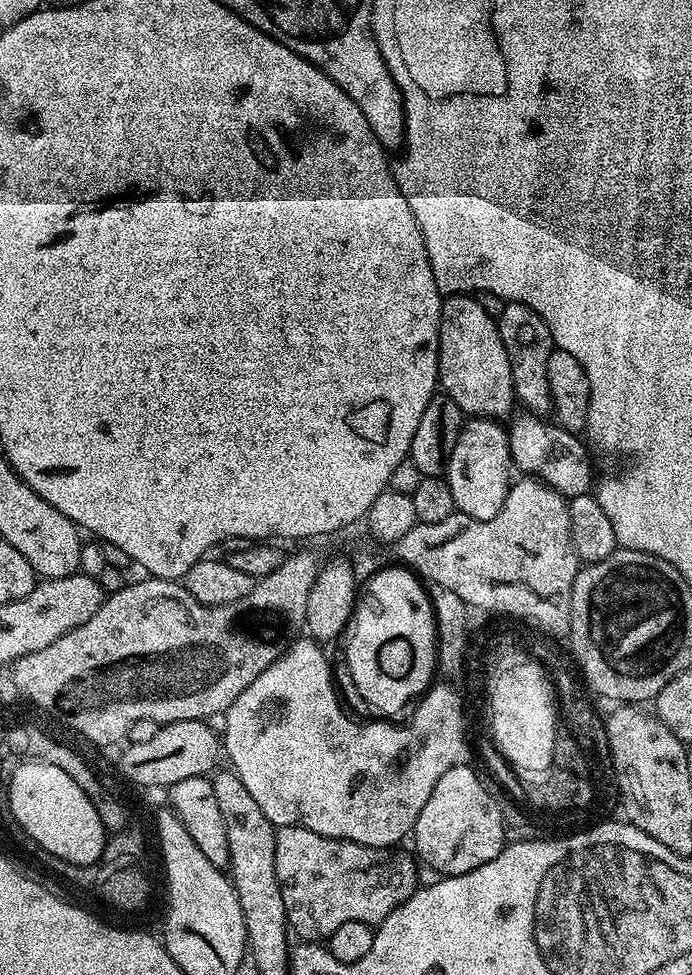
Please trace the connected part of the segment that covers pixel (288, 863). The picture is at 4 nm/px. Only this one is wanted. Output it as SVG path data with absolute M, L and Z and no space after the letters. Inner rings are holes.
M302 826L276 828L274 842L274 870L278 874L278 886L282 890L282 906L286 906L288 927L304 942L324 942L342 922L362 922L380 925L406 898L416 893L418 864L411 855L400 852L396 860L388 860L389 853L382 848L362 846L358 842L326 838L306 830Z

